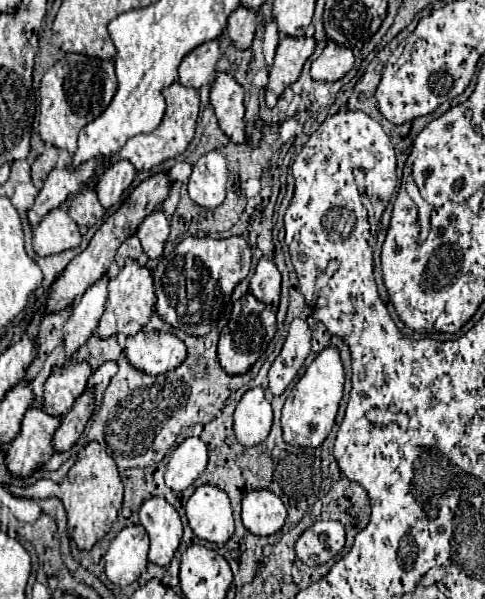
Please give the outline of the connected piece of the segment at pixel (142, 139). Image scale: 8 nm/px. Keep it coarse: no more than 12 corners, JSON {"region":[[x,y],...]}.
{"region":[[163,89],[163,123],[129,139],[111,161],[137,171],[179,157],[195,137],[199,93]]}

